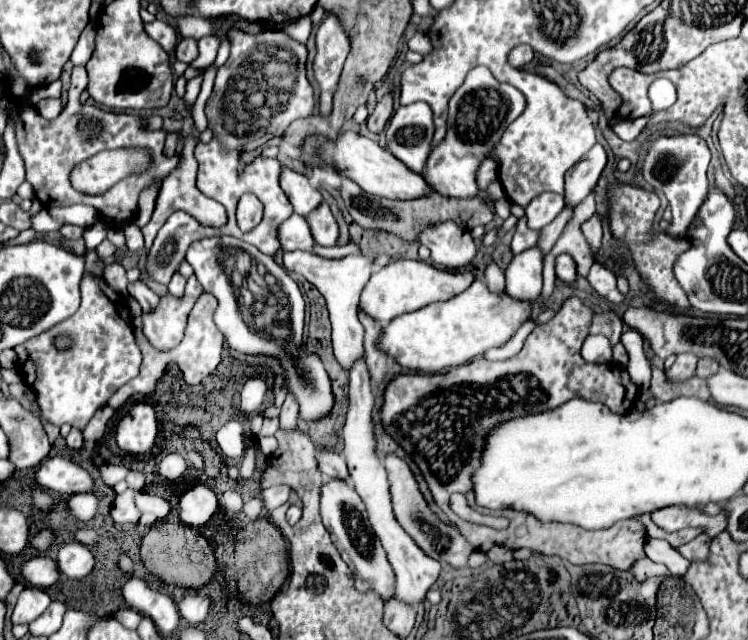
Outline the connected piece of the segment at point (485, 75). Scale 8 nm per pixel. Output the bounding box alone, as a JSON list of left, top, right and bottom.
[422,68,526,198]

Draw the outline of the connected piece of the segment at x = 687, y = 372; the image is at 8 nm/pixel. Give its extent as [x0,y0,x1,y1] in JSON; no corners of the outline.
[666,354,698,380]

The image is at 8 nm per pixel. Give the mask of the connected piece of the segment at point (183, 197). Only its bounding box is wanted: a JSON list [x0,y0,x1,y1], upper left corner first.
[142,136,227,248]

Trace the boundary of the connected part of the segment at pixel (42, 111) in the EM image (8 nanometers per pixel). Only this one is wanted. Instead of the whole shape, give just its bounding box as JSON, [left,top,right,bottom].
[36,98,62,120]

